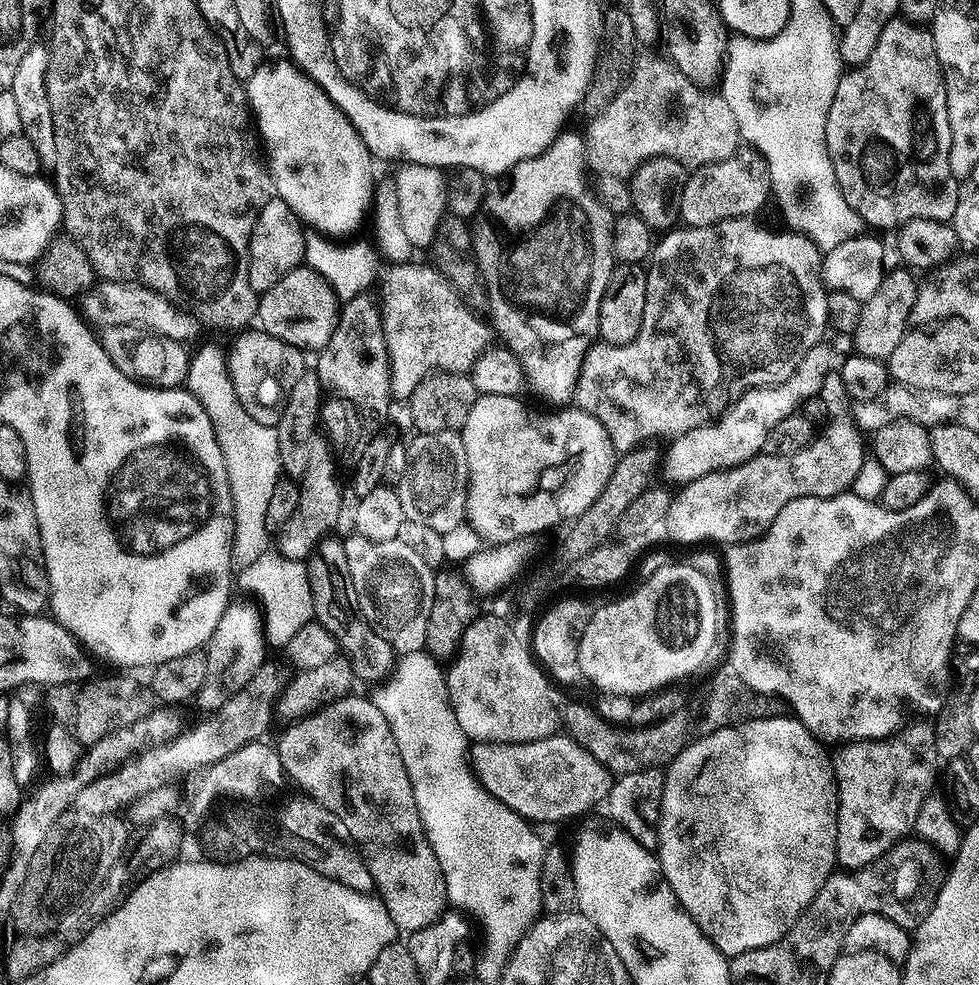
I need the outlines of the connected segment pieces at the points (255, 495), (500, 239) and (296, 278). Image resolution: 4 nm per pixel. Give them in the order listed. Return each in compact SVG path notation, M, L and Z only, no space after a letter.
M204 344L197 352L191 353L186 387L194 398L198 398L202 410L208 415L226 464L232 495L232 567L241 570L270 548L265 526L266 509L282 472L277 432L275 428L254 421L250 414L246 414L246 410L242 410L228 378L228 363L223 347Z
M569 130L561 131L560 135L557 136L556 140L547 148L542 154L538 154L534 158L529 160L523 160L514 165L513 168L509 168L507 173L501 175L499 179L495 182L489 183L487 185L486 191L484 193L484 199L480 203L480 209L476 212L474 219L471 221L472 224L472 248L470 244L470 256L474 261L474 267L478 273L479 283L482 285L483 295L486 297L486 304L488 300L488 316L487 319L490 321L490 328L493 333L496 332L500 335L499 343L507 347L509 351L512 352L516 361L520 364L520 370L524 376L524 384L529 388L532 387L532 392L536 396L541 396L545 400L545 405L548 406L564 406L569 403L576 395L576 379L580 376L580 367L584 361L584 355L587 354L588 349L592 347L594 341L600 335L600 327L598 326L598 310L600 309L600 303L602 302L602 294L606 290L606 282L610 278L612 269L614 267L614 257L612 254L612 226L610 223L610 214L606 209L604 209L603 204L600 203L599 199L591 191L588 192L584 189L584 172L586 173L586 161L584 159L584 138L579 131L577 132L568 132Z
M307 266L295 268L286 274L281 281L276 282L270 290L261 293L257 301L257 323L261 331L286 342L288 345L300 349L302 352L313 350L319 352L330 340L330 335L334 332L339 316L340 302L336 298L336 292L326 282L321 275Z

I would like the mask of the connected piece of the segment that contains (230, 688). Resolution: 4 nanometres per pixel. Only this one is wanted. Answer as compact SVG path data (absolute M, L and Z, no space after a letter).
M240 600L229 603L206 645L206 682L198 690L195 703L201 704L208 714L219 710L228 698L242 690L253 674L266 662L266 641L261 609L255 603Z

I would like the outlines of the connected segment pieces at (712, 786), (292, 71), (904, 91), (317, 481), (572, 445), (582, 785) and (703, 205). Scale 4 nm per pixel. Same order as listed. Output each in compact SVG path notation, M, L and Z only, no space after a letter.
M791 715L775 716L765 720L751 720L745 724L736 724L733 728L723 728L693 739L677 754L664 772L664 789L660 807L660 825L656 827L655 853L660 861L660 870L664 873L670 890L678 902L694 918L698 930L726 958L742 954L746 950L758 950L768 946L784 936L786 930L800 913L810 906L814 894L822 890L829 876L837 867L836 862L836 781L832 774L832 761L829 753L824 753L825 745L806 730L806 726Z
M288 58L277 64L260 64L246 81L246 91L275 195L284 200L292 213L299 216L309 229L312 227L312 230L328 238L351 237L348 235L363 222L364 211L367 213L373 203L374 185L374 157L352 123L344 117L340 107Z
M903 18L886 22L870 58L841 75L826 118L826 146L842 198L846 198L869 229L894 230L911 220L951 221L962 188L950 170L950 118L946 106L946 86L934 50L934 38L927 27Z
M321 435L310 438L306 454L304 473L298 477L298 502L296 509L274 536L275 551L286 558L307 561L315 551L316 545L324 535L340 520L340 486L336 482L334 472L336 466L332 462L334 454Z
M477 395L474 406L470 406L470 414L466 414L466 422L463 428L459 429L466 466L468 467L468 493L464 502L466 524L467 527L472 527L489 545L505 544L511 540L530 538L534 536L534 532L540 532L554 524L561 523L560 525L563 525L565 522L575 520L577 516L583 514L592 505L594 498L598 498L598 494L602 494L602 490L612 473L612 467L616 465L618 453L613 448L602 422L598 422L598 418L586 414L582 409L575 406L564 406L559 410L544 411L548 412L531 412L516 396Z
M567 734L547 736L521 744L473 743L470 748L470 767L476 773L476 779L480 781L481 786L494 798L498 798L498 802L510 806L510 810L514 810L529 822L545 820L548 824L556 824L570 816L583 817L588 814L583 812L590 811L595 804L603 805L610 794L614 779L611 770L602 766L602 762L598 762L594 754L590 754Z
M741 158L719 160L695 169L685 179L680 195L679 219L687 227L710 226L720 220L739 220L755 217L755 212L770 200L768 165L763 159L755 158L747 164Z

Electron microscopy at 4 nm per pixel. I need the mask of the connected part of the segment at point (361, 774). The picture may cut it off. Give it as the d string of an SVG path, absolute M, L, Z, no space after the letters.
M347 694L289 723L274 747L280 756L283 775L288 775L308 799L317 800L330 810L330 814L339 818L341 829L356 845L366 870L370 870L370 878L374 878L375 891L386 906L386 914L390 914L390 922L394 922L401 933L411 934L439 920L449 907L445 869L438 862L435 847L426 839L424 824L414 802L410 776L406 774L406 766L402 766L402 754L398 754L398 742L394 742L390 722L386 722L382 710L378 710L376 703L367 695L354 695Z

